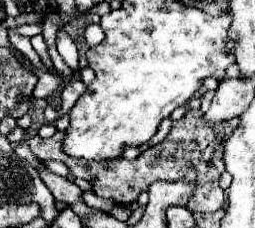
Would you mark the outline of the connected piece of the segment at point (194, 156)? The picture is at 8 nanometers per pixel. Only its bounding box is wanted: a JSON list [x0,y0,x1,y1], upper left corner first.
[29,110,239,212]

